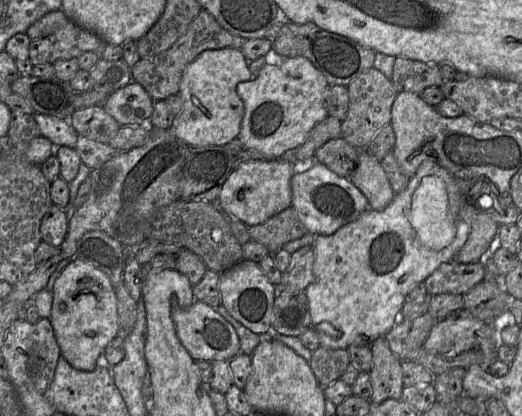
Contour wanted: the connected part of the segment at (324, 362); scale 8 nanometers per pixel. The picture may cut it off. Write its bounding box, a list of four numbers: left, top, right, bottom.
[309,346,350,387]

